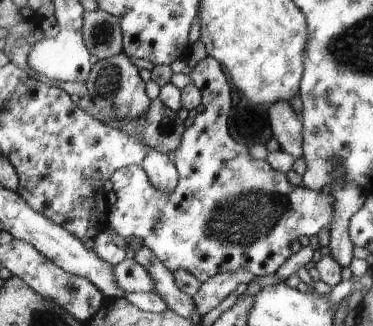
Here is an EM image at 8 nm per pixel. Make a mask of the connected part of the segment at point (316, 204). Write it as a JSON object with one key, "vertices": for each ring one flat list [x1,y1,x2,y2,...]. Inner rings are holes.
{"vertices":[[207,56,203,60,199,61,197,65,190,70,189,73,191,82,201,88,201,103,204,105,204,111,199,113,192,125,189,128,185,128,184,133,181,137,181,144,175,151,174,160,175,166,179,173,178,185,172,190,172,193,166,193,158,191,148,179,147,173,144,168,140,165,126,166,116,170,112,174,112,197,113,204,111,205,111,215,108,217,108,227,110,230,118,233,122,237,142,237,143,244,148,249,151,249,160,261,164,262,164,265,173,273,176,269,186,269,190,271,196,279,201,282,205,282,207,279,214,277,216,274,222,272,231,272,236,270,247,269,251,271,256,277,264,277,264,275,272,275,280,269,280,266,291,257,292,252,290,250,290,244,298,237,316,237,318,231,324,227,328,229,331,226,332,220,335,218,335,196,333,196,327,190,316,191,311,188,305,188,304,186,290,185,288,179,284,177,285,173,278,173,274,171,266,160,257,160,251,156,249,147,244,144,239,144,237,141,232,139,229,127,228,127,228,116,232,107,232,95,230,95,230,87,228,86,228,77,222,70,222,64,219,60,214,59,212,56]]}

